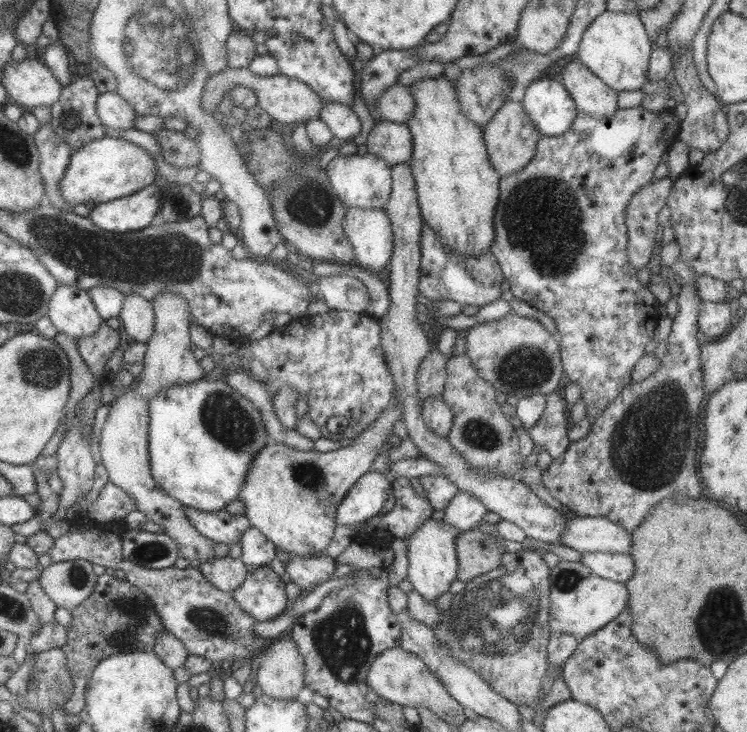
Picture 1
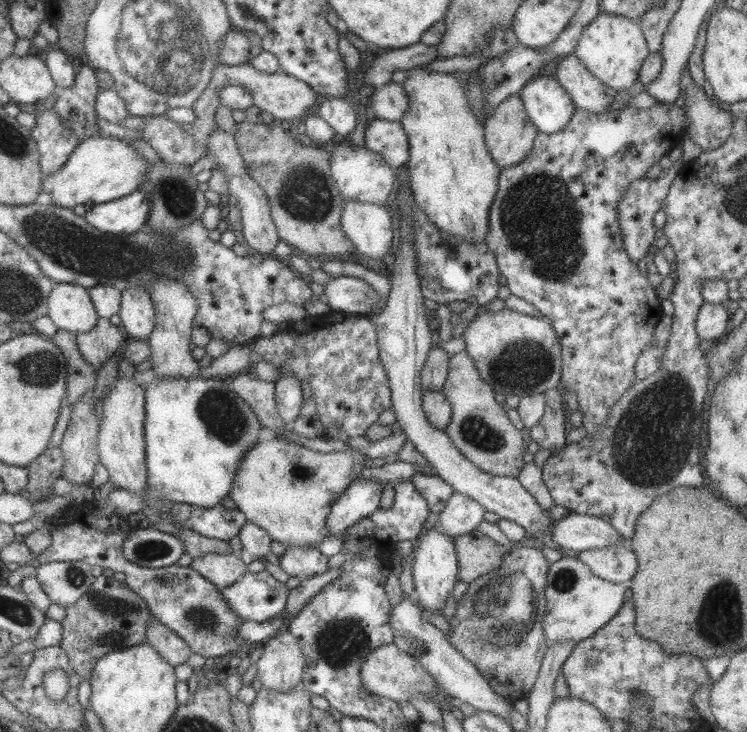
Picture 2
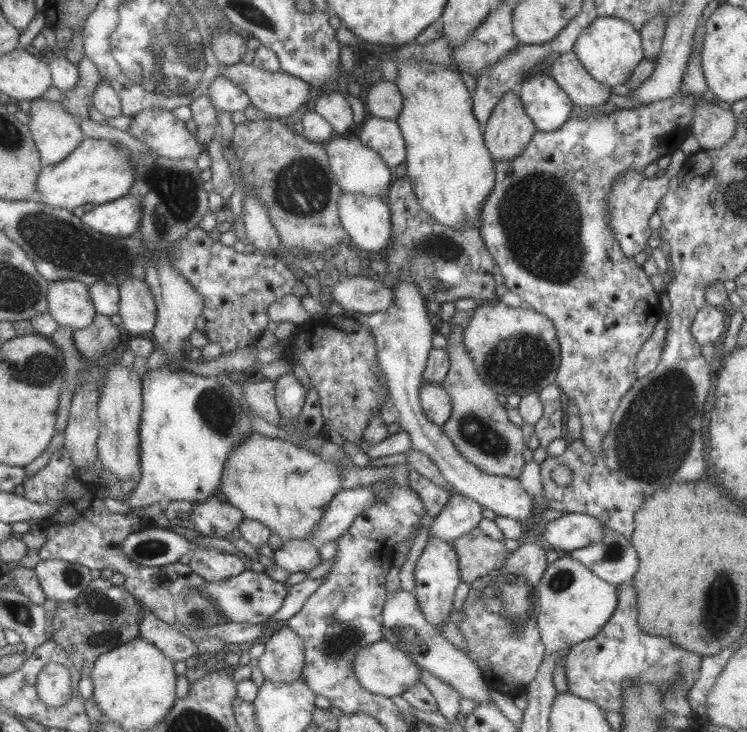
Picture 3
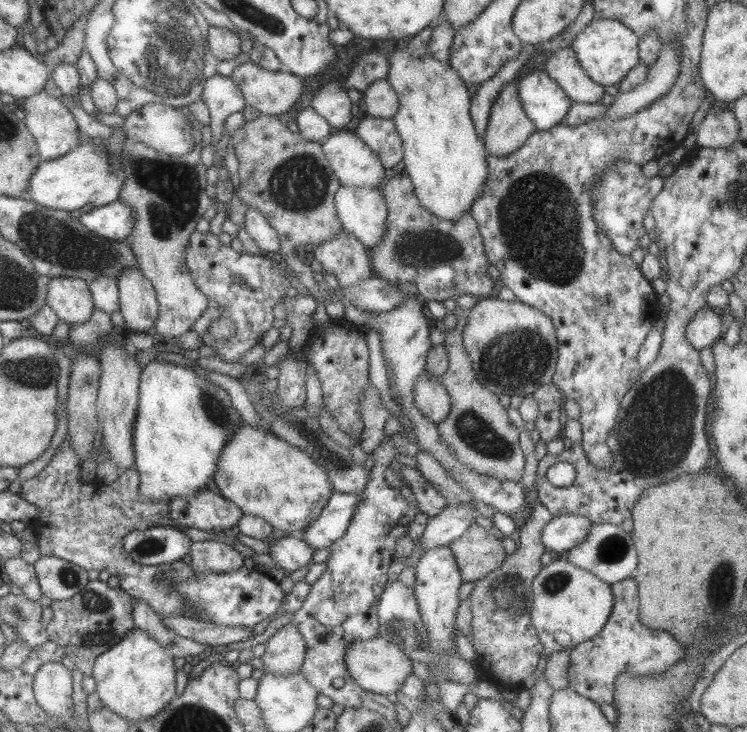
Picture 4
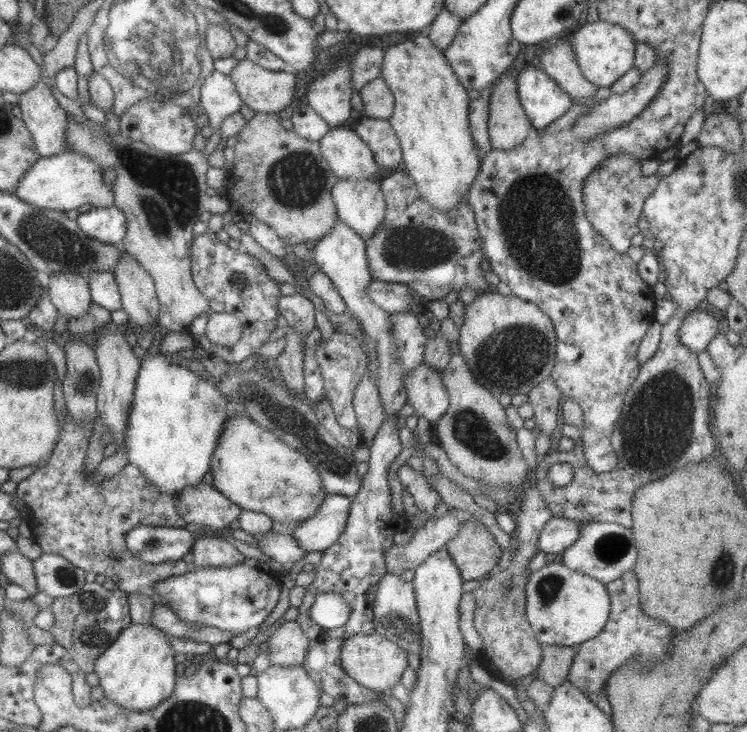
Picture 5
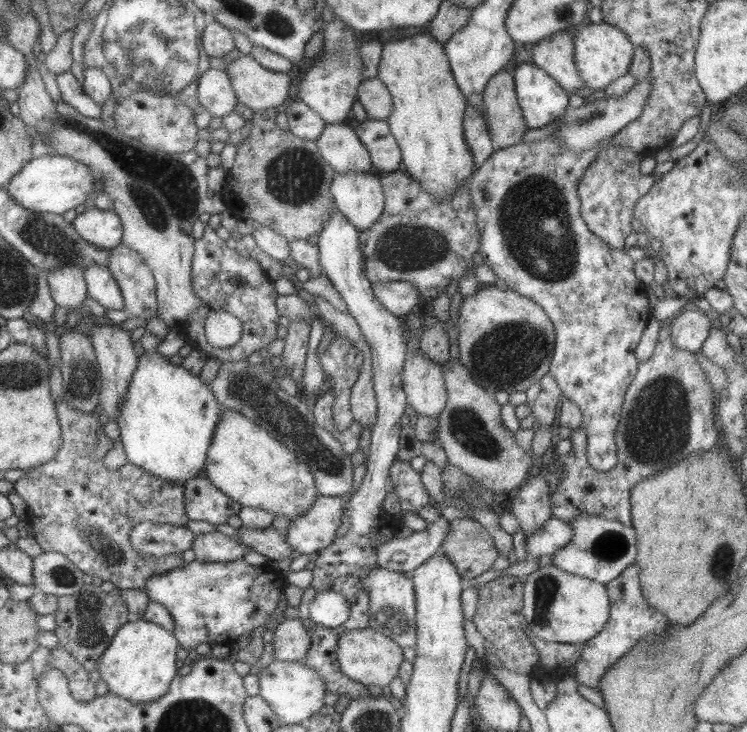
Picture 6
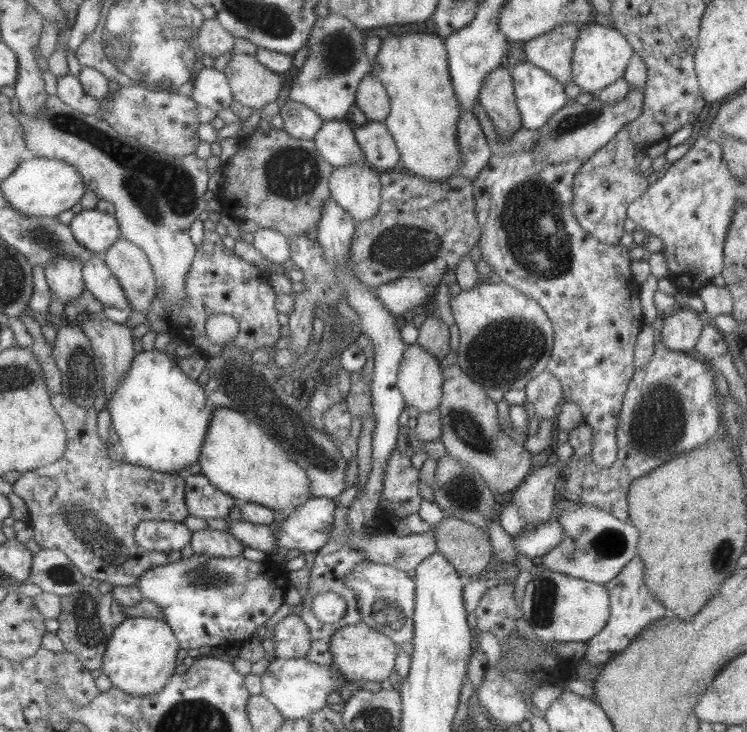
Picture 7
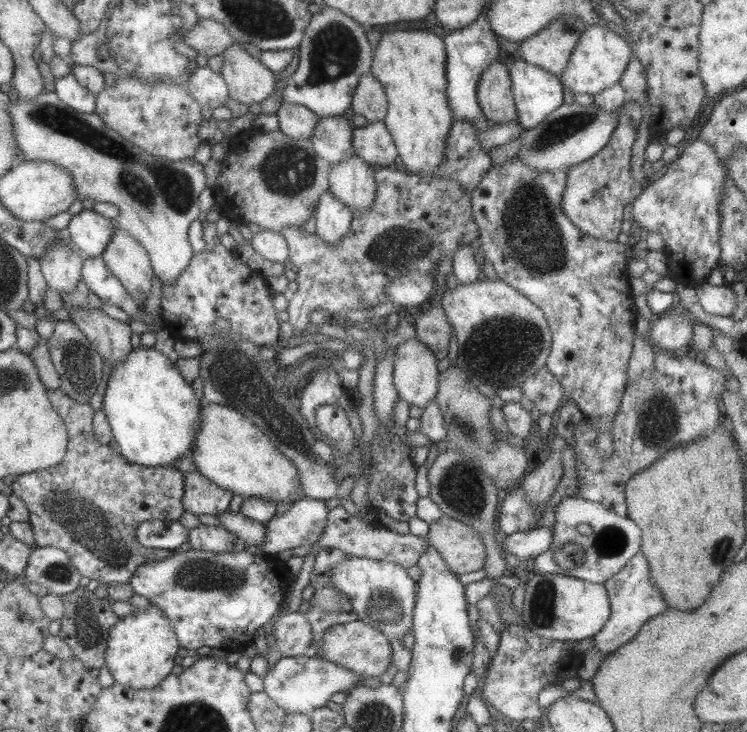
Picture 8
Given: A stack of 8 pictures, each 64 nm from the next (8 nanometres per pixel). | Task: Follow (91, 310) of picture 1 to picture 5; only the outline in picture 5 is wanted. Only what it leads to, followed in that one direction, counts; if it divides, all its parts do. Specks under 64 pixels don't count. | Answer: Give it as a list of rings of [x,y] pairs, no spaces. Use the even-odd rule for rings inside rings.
[[[51,272],[45,285],[51,304],[67,319],[83,316],[92,302],[86,278],[75,272]]]

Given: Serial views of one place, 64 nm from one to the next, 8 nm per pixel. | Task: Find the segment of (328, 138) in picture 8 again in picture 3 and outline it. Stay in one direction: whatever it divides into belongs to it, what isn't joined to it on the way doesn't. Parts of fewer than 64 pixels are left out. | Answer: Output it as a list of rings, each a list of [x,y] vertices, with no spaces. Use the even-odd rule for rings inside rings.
[[[344,133],[334,135],[327,142],[323,143],[331,174],[335,176],[337,184],[342,192],[351,192],[351,194],[363,194],[363,196],[377,196],[385,199],[389,184],[395,179],[393,168],[389,168],[381,156],[368,146],[361,144],[361,141],[355,136]]]

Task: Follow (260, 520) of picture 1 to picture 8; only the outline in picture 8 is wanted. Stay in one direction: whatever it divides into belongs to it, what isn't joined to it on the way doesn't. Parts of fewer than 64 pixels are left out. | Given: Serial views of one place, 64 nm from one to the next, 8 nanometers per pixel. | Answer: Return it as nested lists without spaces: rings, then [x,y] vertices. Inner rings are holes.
[[[203,403],[199,414],[200,428],[194,437],[193,447],[190,447],[190,454],[196,471],[205,476],[205,479],[218,488],[243,498],[266,499],[275,504],[283,501],[293,503],[298,500],[297,493],[302,489],[302,485],[297,477],[296,467],[266,439],[265,434],[262,434],[255,424],[234,408],[217,403]]]

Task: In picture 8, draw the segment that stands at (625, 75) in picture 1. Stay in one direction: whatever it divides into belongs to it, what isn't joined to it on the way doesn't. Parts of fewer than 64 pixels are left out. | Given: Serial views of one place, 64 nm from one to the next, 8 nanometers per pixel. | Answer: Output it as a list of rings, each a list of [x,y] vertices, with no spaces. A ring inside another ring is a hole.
[[[605,26],[585,27],[585,31],[577,39],[577,44],[573,47],[558,80],[563,88],[571,89],[572,94],[583,93],[593,96],[613,84],[619,83],[631,55],[629,44],[621,36],[613,33],[611,29]]]

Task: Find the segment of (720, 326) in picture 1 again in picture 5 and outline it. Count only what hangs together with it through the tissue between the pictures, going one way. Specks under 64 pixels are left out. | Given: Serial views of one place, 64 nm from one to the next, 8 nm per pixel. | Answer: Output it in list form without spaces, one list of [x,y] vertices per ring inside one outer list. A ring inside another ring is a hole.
[[[695,309],[681,320],[677,337],[687,349],[697,353],[705,350],[709,340],[717,334],[717,330],[719,330],[719,326],[717,326],[717,320],[711,315],[711,312]]]

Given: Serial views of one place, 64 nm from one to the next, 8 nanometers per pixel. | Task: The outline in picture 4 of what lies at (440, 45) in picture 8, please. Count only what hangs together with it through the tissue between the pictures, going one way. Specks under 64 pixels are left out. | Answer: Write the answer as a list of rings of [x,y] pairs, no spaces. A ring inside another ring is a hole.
[[[435,22],[430,26],[425,27],[419,34],[410,37],[407,41],[399,43],[393,48],[391,54],[387,58],[389,61],[389,71],[388,76],[385,78],[389,85],[393,88],[393,91],[397,93],[397,99],[399,99],[399,106],[397,106],[397,112],[391,118],[393,123],[395,123],[395,129],[397,129],[397,134],[401,137],[401,146],[403,151],[402,162],[404,164],[404,172],[410,178],[412,186],[414,188],[415,196],[419,200],[419,204],[431,212],[431,215],[437,216],[437,219],[457,222],[462,218],[463,212],[467,212],[473,204],[473,200],[481,194],[481,188],[483,188],[483,182],[487,178],[487,161],[485,161],[485,156],[487,154],[486,148],[484,147],[482,139],[477,137],[475,133],[475,127],[473,127],[473,121],[471,120],[471,115],[469,114],[470,98],[469,92],[467,92],[466,85],[461,81],[461,78],[452,70],[450,64],[443,64],[441,60],[433,58],[429,52],[427,52],[427,45],[429,44],[429,39],[432,38],[433,26]]]

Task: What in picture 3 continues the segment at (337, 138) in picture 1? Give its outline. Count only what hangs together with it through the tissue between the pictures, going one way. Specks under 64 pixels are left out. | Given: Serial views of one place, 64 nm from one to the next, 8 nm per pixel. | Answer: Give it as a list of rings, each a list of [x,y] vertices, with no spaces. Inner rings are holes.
[[[337,90],[323,91],[314,104],[314,111],[331,125],[336,135],[349,133],[353,124],[351,107]]]

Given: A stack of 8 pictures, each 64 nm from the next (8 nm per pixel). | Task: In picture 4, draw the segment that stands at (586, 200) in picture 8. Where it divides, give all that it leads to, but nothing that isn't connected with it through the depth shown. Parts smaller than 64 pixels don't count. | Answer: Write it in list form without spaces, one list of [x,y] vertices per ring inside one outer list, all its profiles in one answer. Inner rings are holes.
[[[615,162],[609,170],[603,172],[603,178],[591,190],[591,213],[597,227],[609,237],[611,245],[621,254],[629,255],[631,250],[638,247],[637,240],[645,232],[643,216],[647,214],[651,200],[659,194],[663,186],[663,175],[657,174],[647,178],[637,164],[633,162]]]

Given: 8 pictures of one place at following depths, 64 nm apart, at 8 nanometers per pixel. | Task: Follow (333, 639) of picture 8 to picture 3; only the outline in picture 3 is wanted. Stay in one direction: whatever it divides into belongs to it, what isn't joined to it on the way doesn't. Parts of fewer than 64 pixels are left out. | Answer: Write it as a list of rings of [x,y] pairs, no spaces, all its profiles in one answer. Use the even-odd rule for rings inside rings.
[[[385,639],[377,640],[373,644],[364,645],[353,658],[351,668],[355,673],[357,682],[366,691],[386,698],[401,696],[407,688],[411,688],[419,681],[419,667],[403,651],[397,650],[393,644]]]

